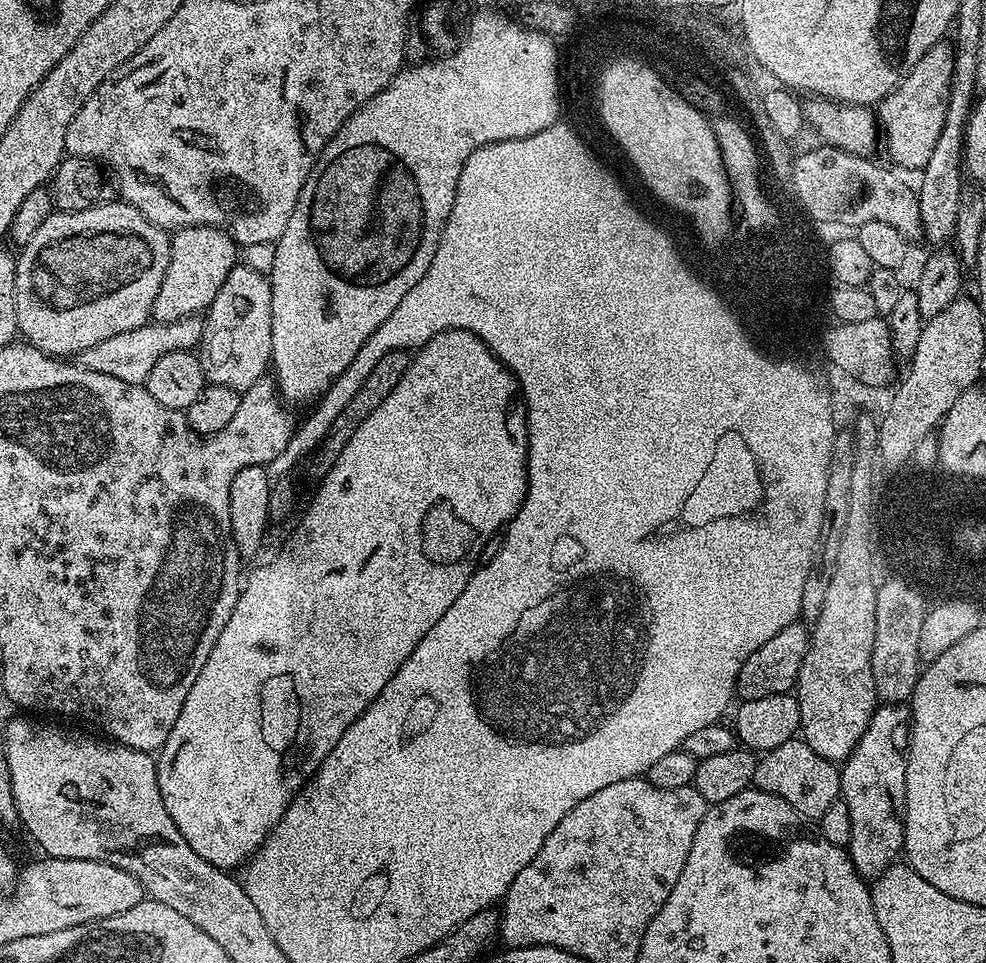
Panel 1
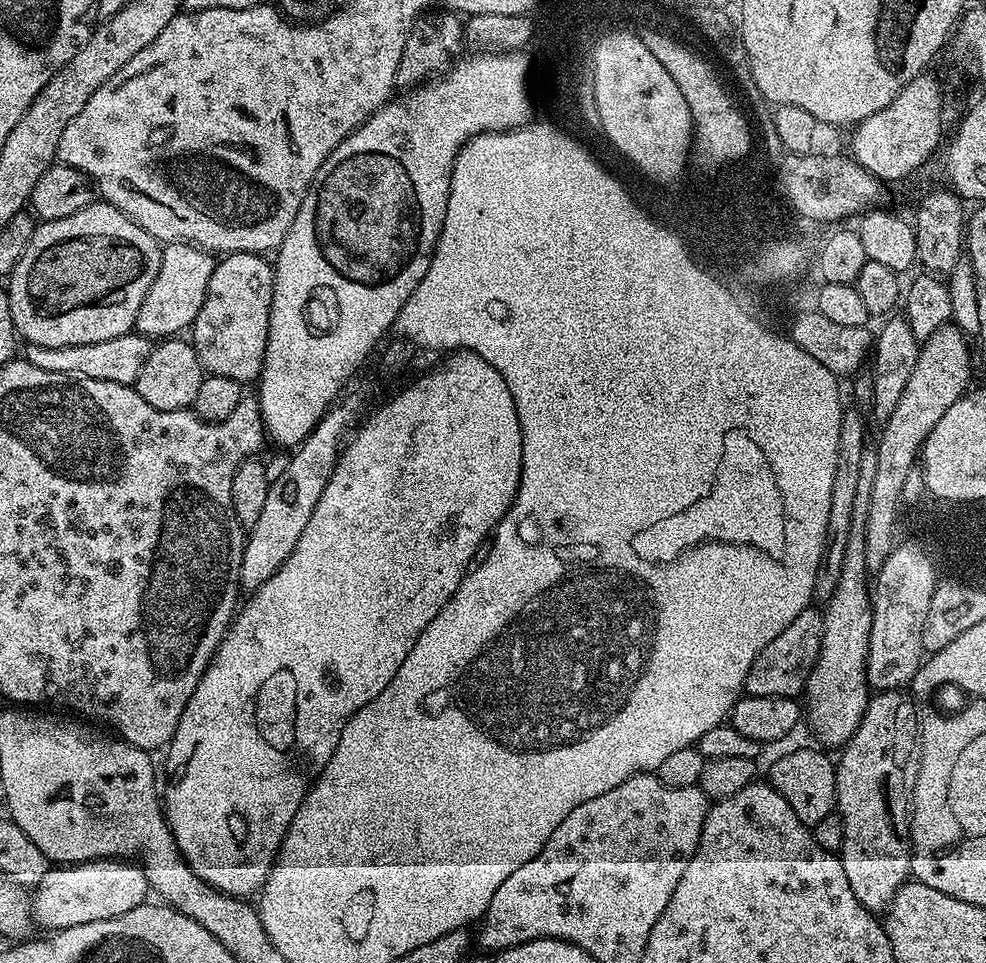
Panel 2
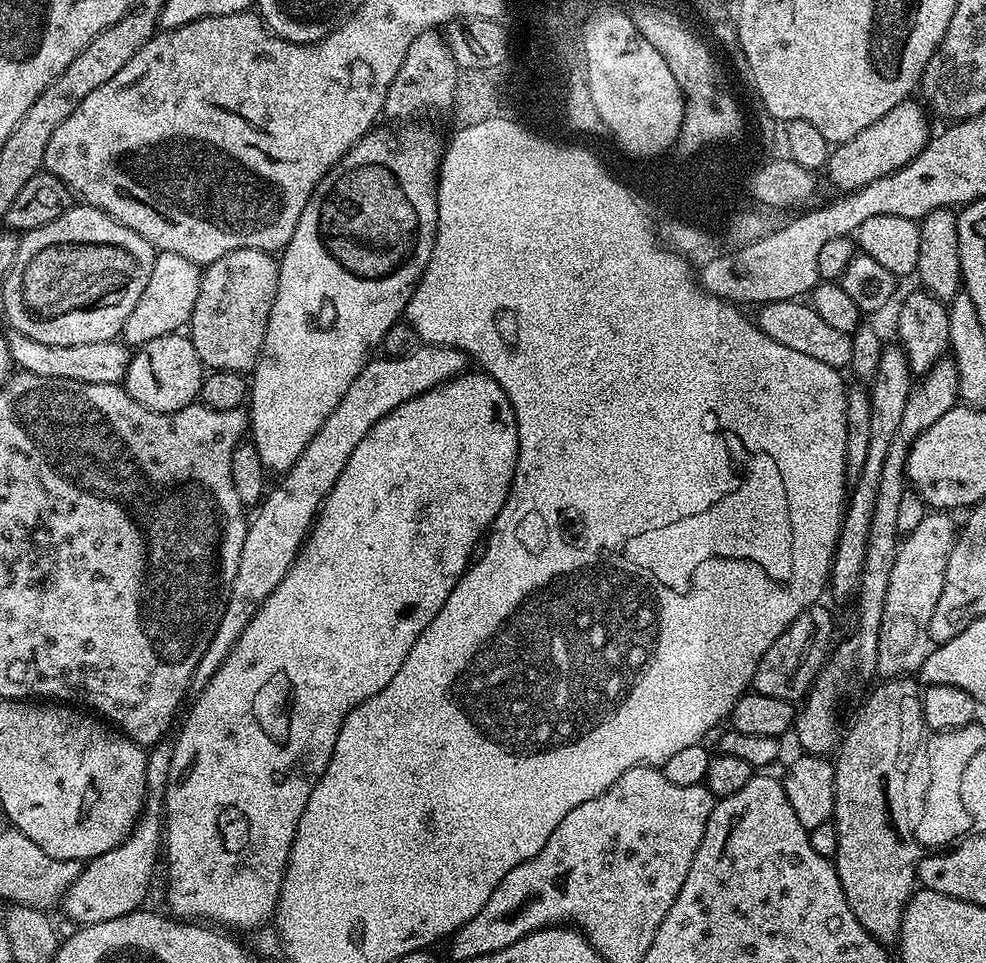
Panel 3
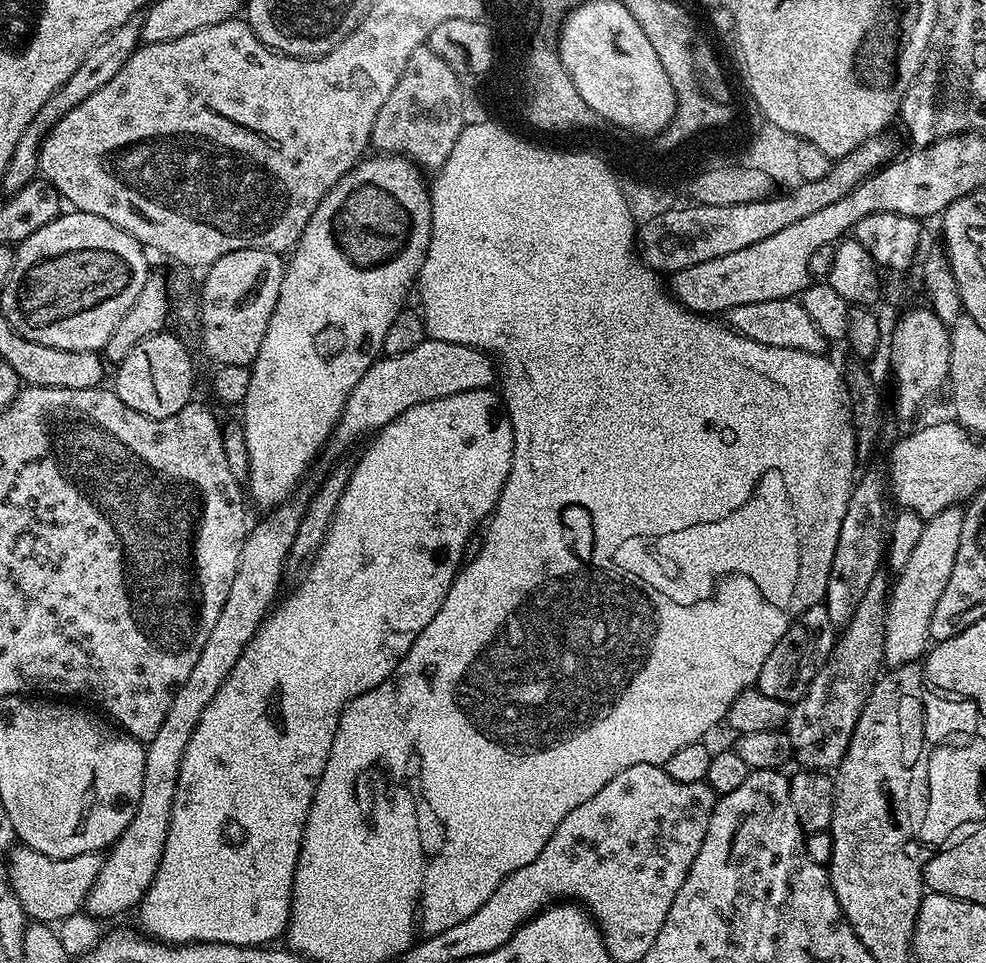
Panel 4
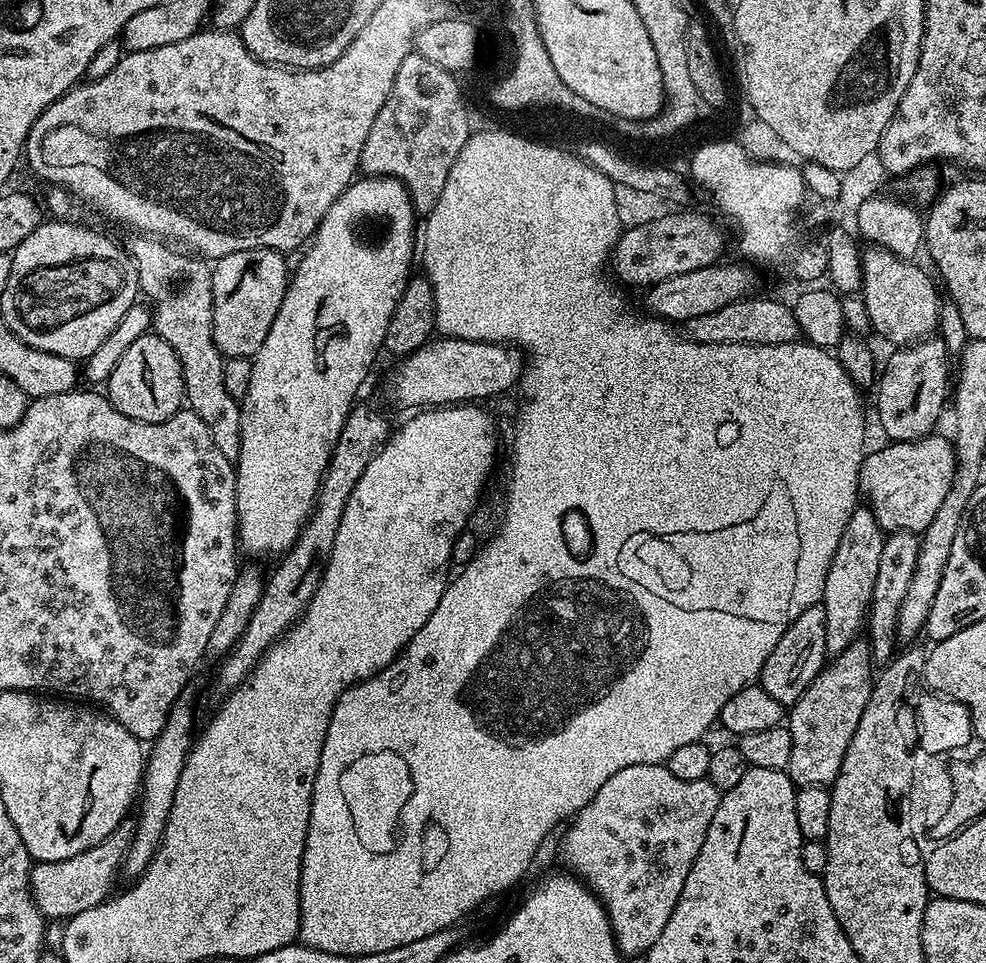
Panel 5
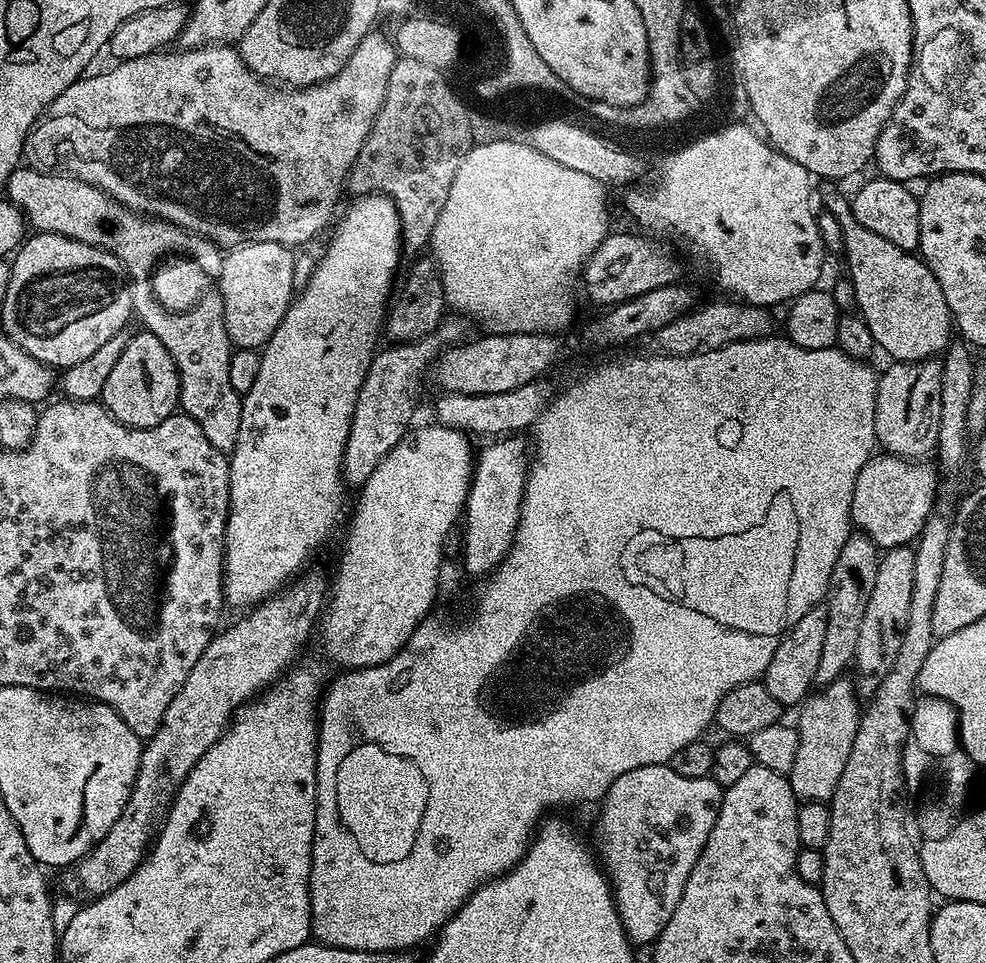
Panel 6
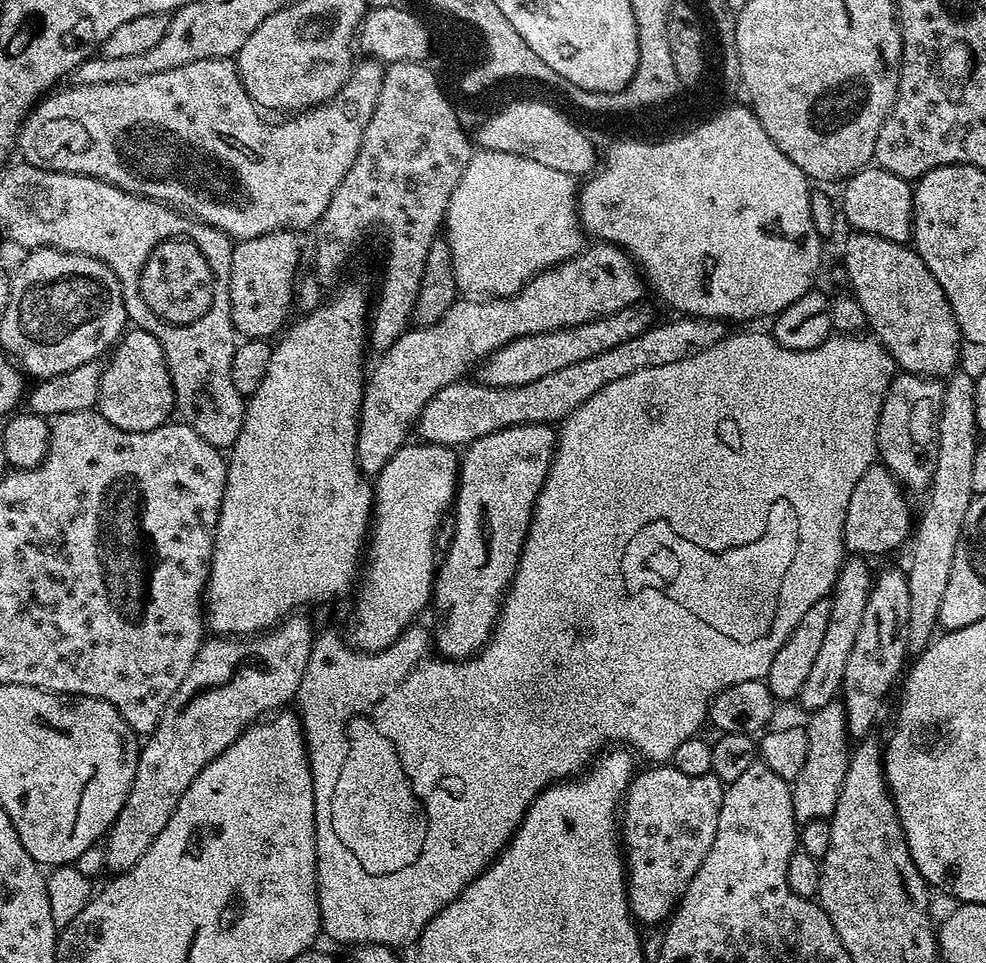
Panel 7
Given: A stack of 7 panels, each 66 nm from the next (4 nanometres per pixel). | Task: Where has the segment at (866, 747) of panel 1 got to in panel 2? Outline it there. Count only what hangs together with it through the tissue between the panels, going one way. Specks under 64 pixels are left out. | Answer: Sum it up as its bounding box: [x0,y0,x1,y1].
[835,690,918,914]

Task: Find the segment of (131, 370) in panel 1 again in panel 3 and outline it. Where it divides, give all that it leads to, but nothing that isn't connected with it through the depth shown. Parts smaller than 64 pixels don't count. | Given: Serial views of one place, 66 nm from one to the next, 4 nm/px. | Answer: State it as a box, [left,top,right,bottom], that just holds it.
[7,330,130,384]

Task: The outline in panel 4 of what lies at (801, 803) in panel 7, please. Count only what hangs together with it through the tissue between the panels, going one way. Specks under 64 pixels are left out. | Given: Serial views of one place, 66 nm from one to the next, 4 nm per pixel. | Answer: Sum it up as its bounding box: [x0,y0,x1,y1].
[786,570,890,772]

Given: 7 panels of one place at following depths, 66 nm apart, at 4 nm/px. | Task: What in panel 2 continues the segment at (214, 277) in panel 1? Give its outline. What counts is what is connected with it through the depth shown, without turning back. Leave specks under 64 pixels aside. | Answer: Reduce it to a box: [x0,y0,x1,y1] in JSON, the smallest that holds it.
[135,242,216,338]

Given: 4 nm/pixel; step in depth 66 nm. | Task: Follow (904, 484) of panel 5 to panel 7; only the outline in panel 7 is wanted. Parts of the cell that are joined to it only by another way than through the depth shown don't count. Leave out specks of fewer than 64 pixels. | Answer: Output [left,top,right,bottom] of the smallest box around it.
[845,462,914,558]

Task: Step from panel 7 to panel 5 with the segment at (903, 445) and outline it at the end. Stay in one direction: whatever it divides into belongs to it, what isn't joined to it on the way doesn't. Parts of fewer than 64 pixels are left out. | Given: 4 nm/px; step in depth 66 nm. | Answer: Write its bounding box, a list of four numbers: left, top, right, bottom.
[874,338,950,441]

